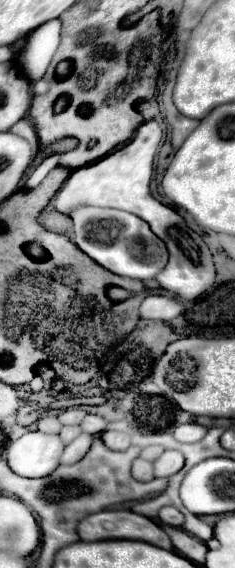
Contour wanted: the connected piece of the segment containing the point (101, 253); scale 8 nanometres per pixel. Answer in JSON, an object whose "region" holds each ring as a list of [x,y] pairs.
{"region":[[[82,206],[74,208],[72,220],[76,246],[112,274],[136,280],[150,280],[168,262],[168,250],[164,242],[150,230],[150,226],[142,218],[138,218],[132,212],[116,208]]]}

